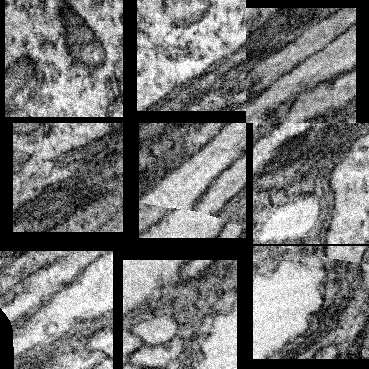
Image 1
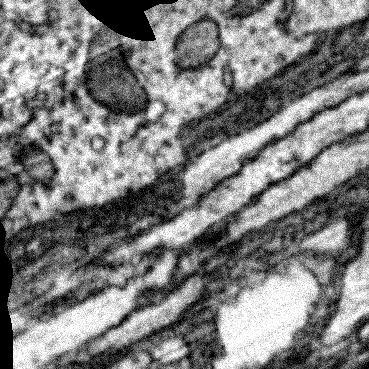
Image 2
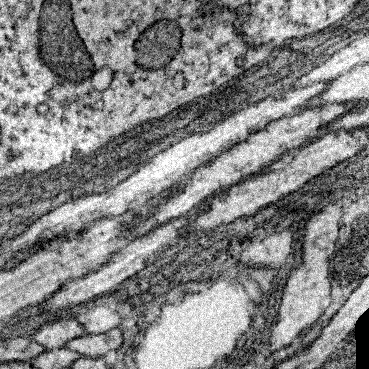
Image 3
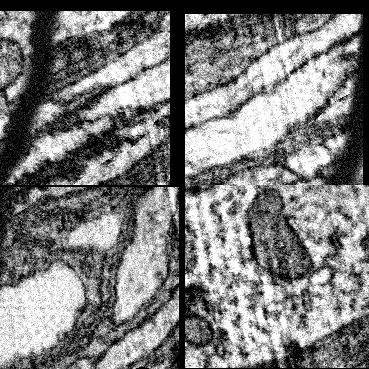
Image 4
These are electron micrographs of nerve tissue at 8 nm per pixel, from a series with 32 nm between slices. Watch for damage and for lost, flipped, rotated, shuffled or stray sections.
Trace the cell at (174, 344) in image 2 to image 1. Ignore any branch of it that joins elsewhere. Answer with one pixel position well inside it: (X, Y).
(156, 331)

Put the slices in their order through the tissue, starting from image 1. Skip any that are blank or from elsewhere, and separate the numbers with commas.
1, 4, 3, 2

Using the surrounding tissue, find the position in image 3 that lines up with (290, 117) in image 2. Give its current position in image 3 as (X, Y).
(243, 125)

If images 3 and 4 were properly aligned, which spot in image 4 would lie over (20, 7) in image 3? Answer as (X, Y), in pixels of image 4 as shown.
(225, 204)

